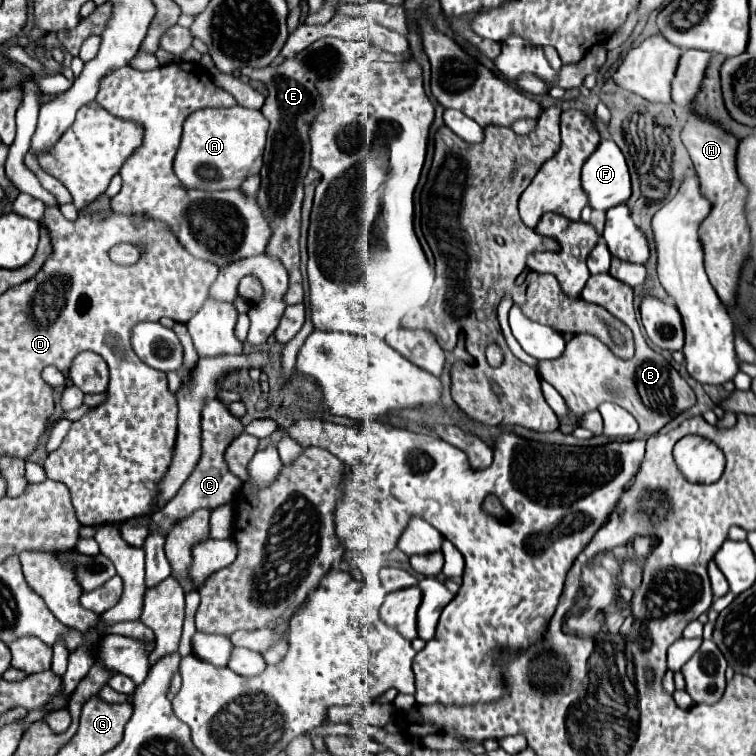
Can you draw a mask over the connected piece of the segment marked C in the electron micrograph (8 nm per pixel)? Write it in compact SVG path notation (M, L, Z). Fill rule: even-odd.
M215 396L215 398L209 398L205 400L203 404L203 412L201 412L201 458L195 466L195 470L189 474L189 478L185 480L185 484L179 488L179 492L175 494L175 498L165 506L161 508L159 512L155 512L151 516L151 530L159 530L163 534L167 534L171 530L171 526L179 520L183 520L185 516L189 516L191 512L199 510L199 508L217 508L217 506L223 506L227 502L231 502L239 490L241 490L241 480L237 480L227 464L223 462L223 456L225 456L225 450L227 446L243 432L243 424L239 418L235 418L227 406Z

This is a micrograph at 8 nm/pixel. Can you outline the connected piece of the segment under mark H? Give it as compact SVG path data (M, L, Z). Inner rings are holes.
M691 114L683 128L683 144L689 150L695 174L699 178L701 194L711 202L711 212L699 226L699 236L705 252L705 272L715 292L723 300L723 304L729 306L735 296L739 268L743 264L743 258L747 256L749 242L751 242L751 234L747 232L745 208L743 208L743 196L747 194L747 190L743 188L735 172L737 140L727 136L727 132L721 130L711 120Z

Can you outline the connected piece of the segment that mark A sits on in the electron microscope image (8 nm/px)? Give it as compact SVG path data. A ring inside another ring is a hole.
M243 106L203 108L193 112L183 126L181 146L173 170L185 188L231 190L239 188L247 176L259 174L265 148L267 120L259 110Z

